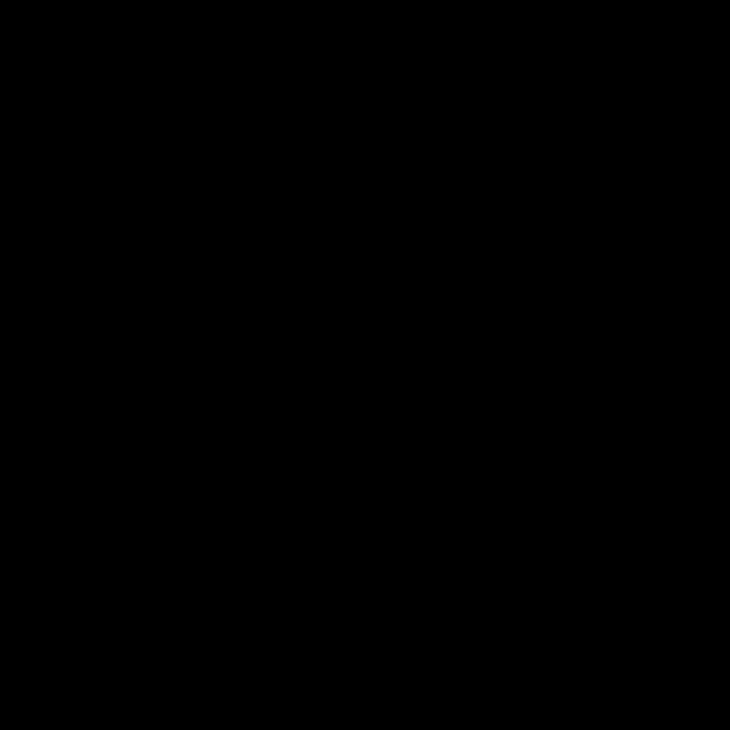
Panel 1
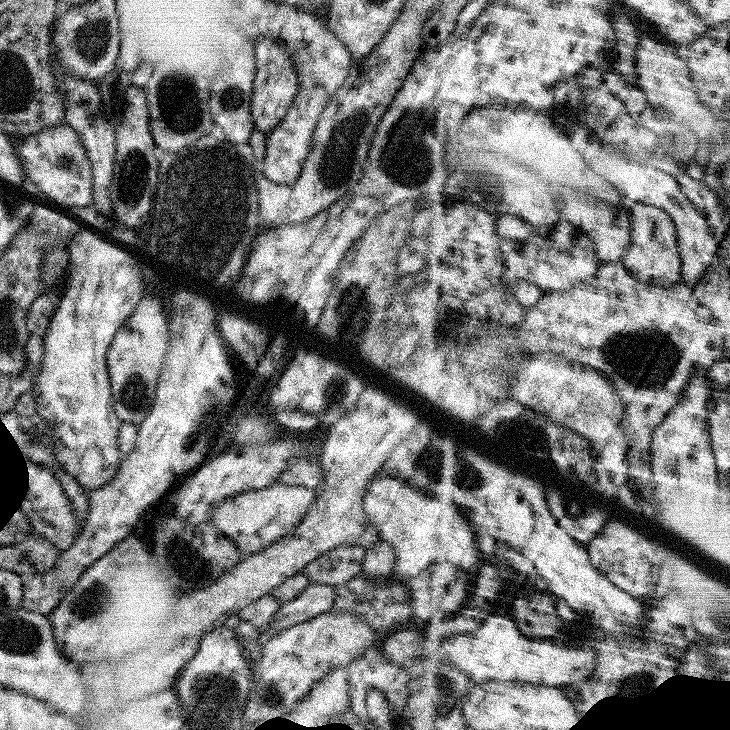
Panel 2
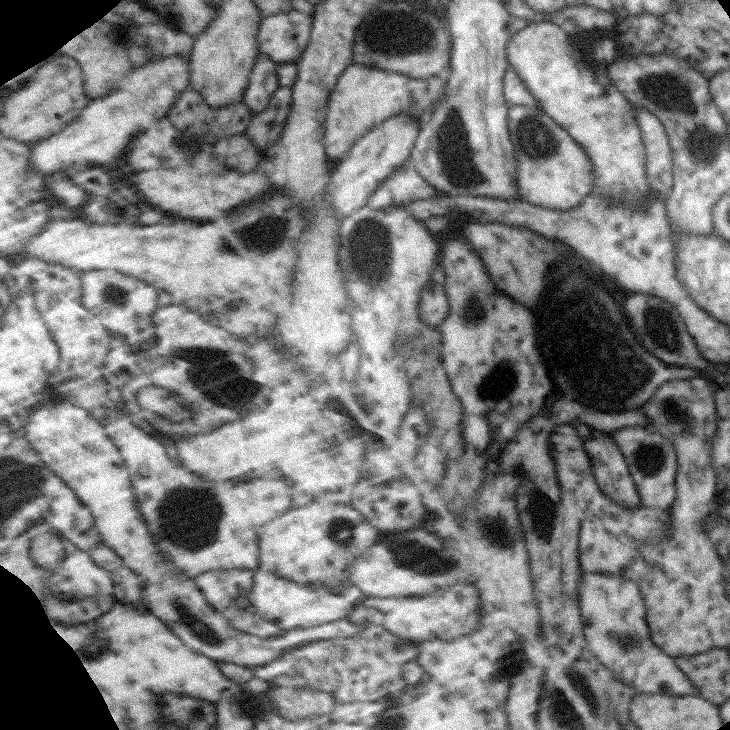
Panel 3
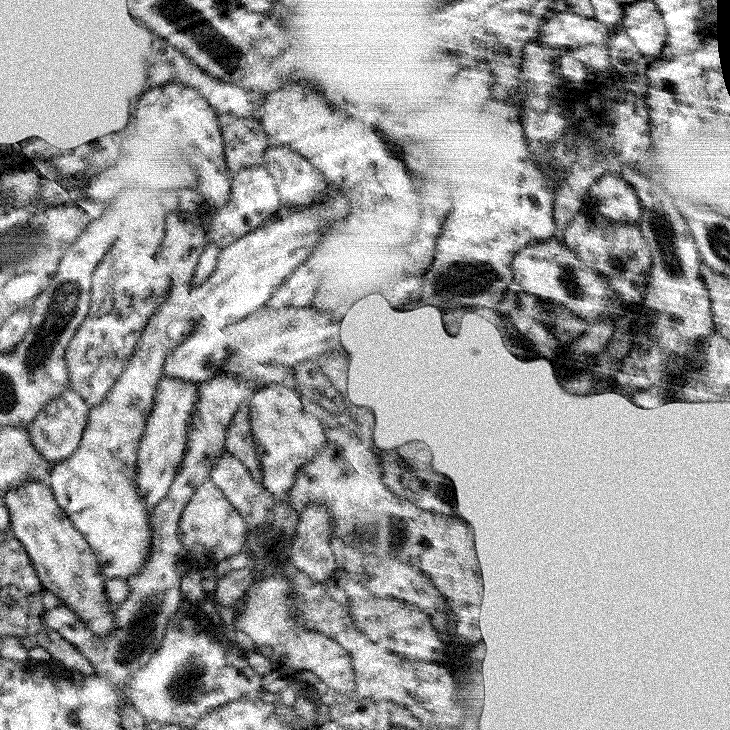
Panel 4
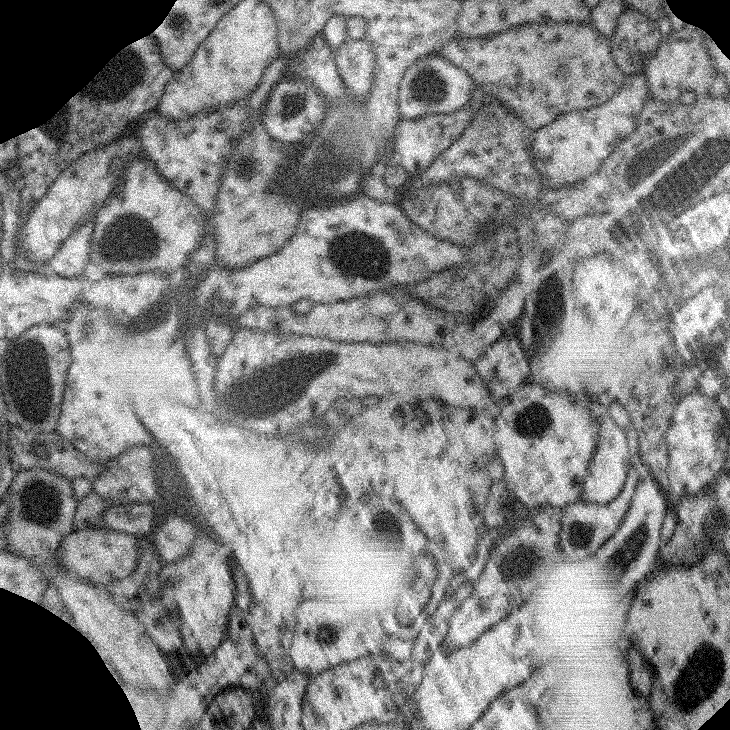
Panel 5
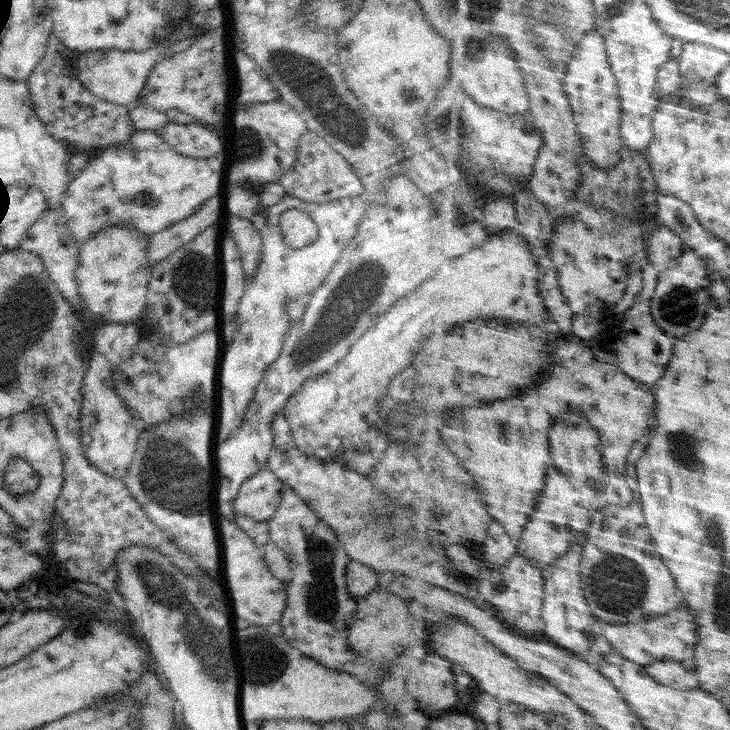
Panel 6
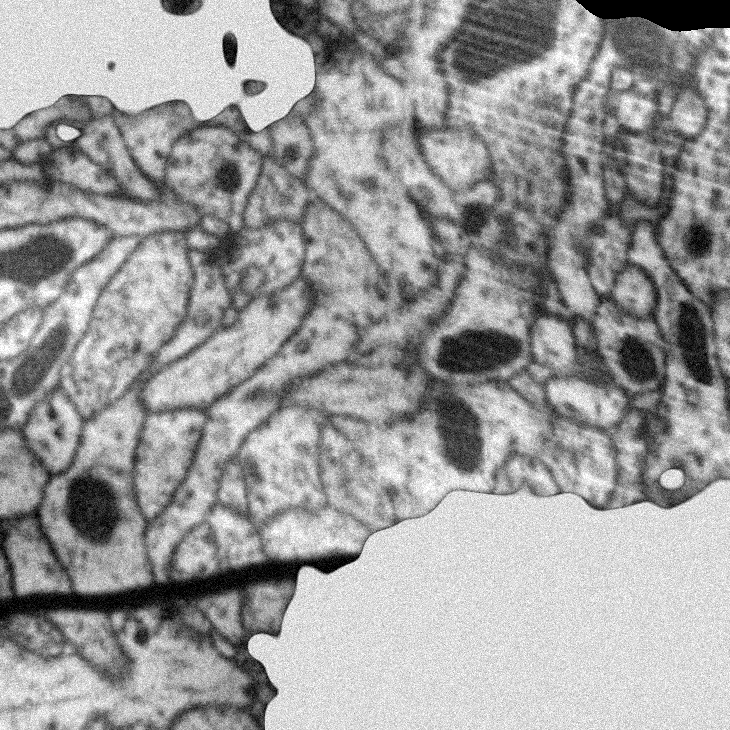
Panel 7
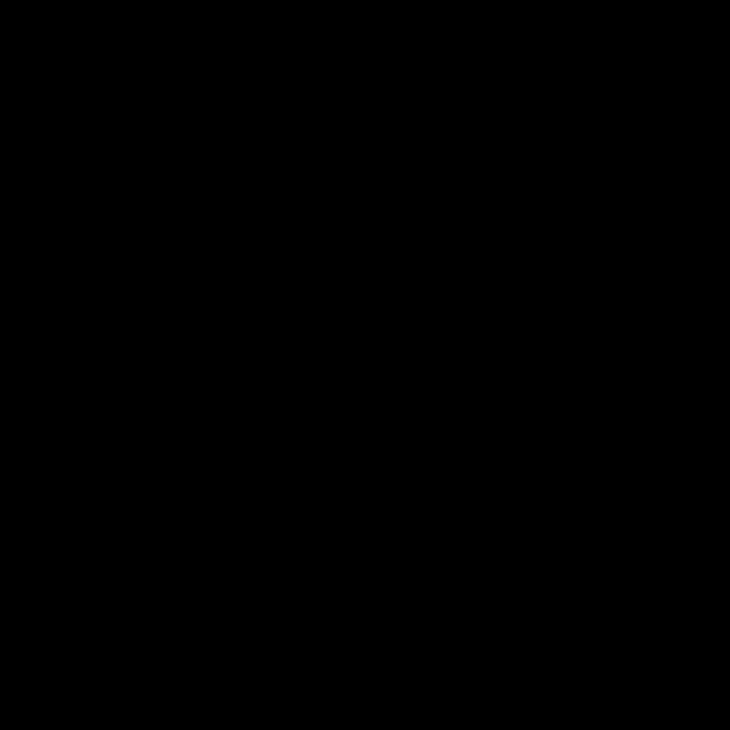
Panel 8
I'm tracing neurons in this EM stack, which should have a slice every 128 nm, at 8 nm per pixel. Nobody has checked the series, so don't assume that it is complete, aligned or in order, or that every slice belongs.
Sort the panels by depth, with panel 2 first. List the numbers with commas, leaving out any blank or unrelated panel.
2, 3, 5, 6, 7, 4

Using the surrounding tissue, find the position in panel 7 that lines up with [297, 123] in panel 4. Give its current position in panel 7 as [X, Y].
[333, 175]

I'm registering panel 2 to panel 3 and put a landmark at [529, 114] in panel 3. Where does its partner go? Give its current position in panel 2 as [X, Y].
[129, 406]

